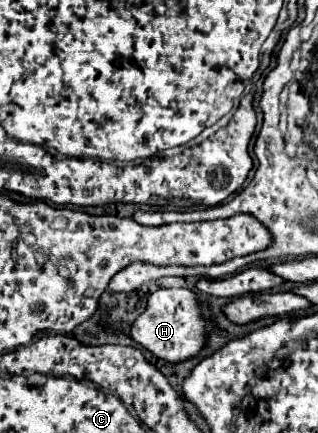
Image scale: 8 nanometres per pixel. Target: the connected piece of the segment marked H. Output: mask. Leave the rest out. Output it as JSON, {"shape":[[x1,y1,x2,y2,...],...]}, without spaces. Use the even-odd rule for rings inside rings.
{"shape":[[159,289,149,297,147,309,131,325,131,337,155,357,169,363,181,363,197,357,207,345,207,323,203,307,191,289]]}

